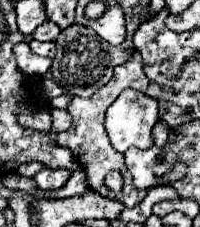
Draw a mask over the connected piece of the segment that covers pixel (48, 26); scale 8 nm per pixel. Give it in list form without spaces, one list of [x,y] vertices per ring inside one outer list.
[[[45,21],[33,31],[33,39],[37,39],[37,41],[55,41],[59,31],[61,29],[53,21]]]

